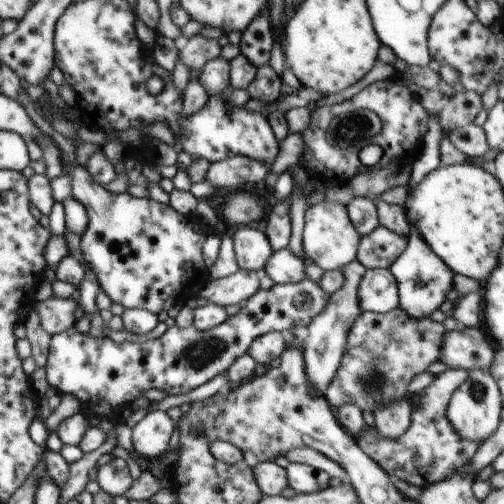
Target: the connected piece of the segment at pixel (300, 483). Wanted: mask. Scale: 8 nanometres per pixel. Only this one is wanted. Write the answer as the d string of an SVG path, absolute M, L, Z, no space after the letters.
M290 463L285 472L288 486L296 493L316 493L328 489L334 483L326 472L303 463Z

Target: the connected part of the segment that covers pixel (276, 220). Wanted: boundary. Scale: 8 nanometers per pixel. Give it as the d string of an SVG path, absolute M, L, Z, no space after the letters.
M289 198L285 201L278 201L272 208L272 212L266 216L266 230L264 235L267 237L271 248L274 251L286 249L289 246L291 236L291 221L289 218Z

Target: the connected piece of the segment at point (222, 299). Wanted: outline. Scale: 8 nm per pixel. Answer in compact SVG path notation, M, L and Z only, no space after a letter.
M239 269L231 276L211 279L199 295L222 307L240 304L259 292L261 275L256 271Z

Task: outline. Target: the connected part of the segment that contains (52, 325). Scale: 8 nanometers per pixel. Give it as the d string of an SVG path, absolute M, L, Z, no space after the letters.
M54 296L48 300L35 302L33 306L39 315L40 327L50 336L65 332L75 325L76 297L58 299Z

